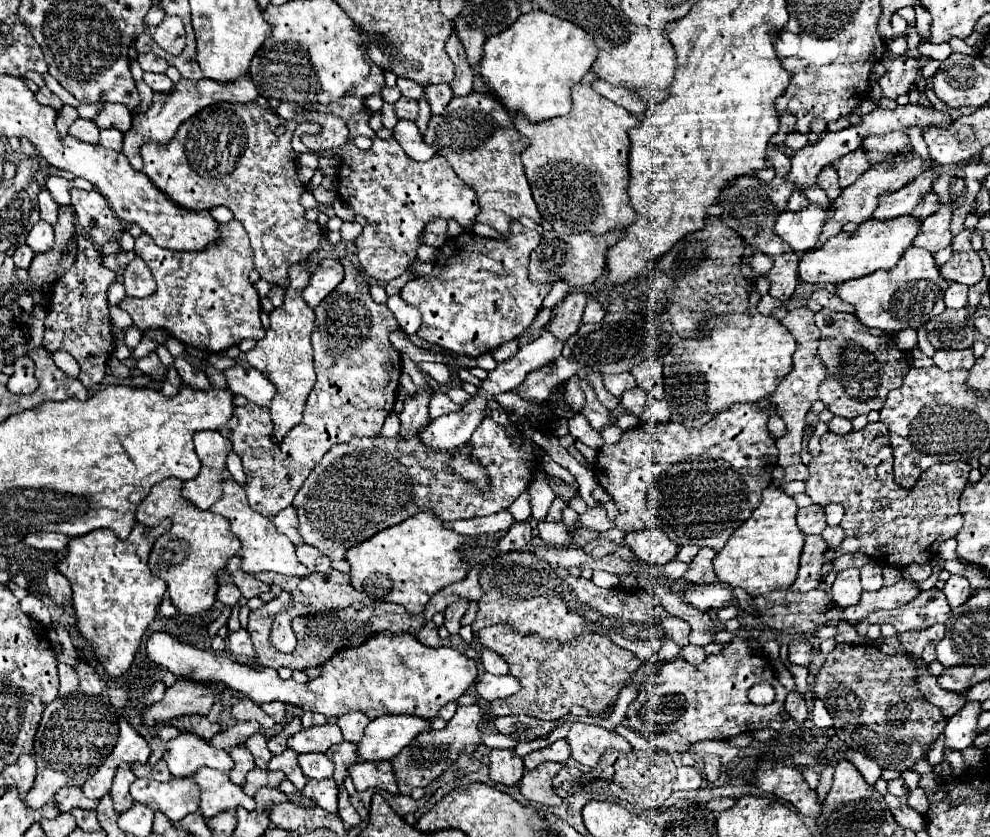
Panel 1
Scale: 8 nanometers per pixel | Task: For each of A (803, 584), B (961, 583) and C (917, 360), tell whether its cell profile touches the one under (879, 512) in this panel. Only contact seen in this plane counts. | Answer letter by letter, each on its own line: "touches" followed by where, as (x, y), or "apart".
A: touches (824, 554)
B: apart
C: apart

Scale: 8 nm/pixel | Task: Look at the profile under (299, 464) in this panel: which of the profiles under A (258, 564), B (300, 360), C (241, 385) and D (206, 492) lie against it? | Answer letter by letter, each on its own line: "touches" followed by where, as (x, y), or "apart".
A: touches (254, 508)
B: touches (307, 395)
C: touches (257, 404)
D: touches (225, 438)

